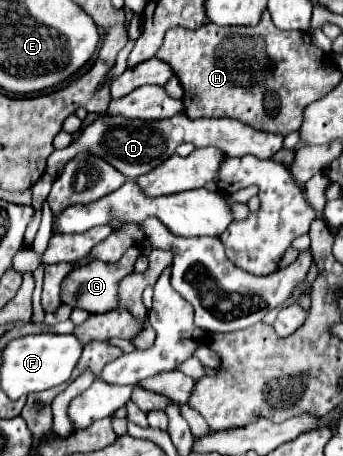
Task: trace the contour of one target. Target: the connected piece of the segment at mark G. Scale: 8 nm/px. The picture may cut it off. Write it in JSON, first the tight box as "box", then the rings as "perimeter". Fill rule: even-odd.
{"box":[61,247,139,313],"perimeter":[[[131,247],[129,251],[123,253],[123,257],[117,263],[103,263],[103,261],[91,261],[85,267],[75,267],[67,279],[63,279],[61,285],[61,301],[71,307],[81,307],[89,313],[101,313],[109,311],[113,307],[119,307],[117,299],[117,285],[119,281],[133,271],[133,263],[139,257],[139,247]]]}

